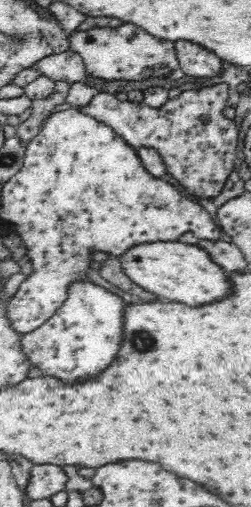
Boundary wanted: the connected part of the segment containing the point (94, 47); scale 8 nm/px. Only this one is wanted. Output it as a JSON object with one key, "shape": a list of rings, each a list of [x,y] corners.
{"shape":[[[125,22],[116,27],[95,27],[68,33],[69,49],[80,56],[84,72],[105,81],[143,81],[153,76],[170,76],[180,68],[175,43],[149,34],[144,28]]]}

